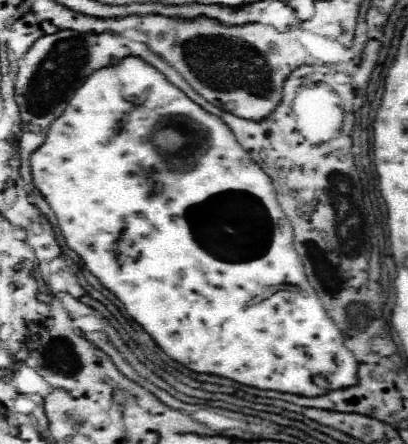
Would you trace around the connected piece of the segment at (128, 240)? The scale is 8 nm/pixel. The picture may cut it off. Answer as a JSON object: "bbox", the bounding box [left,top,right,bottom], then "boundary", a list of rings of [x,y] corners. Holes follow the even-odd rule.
{"bbox":[31,56,357,396],"boundary":[[[127,56],[127,60],[119,60],[119,64],[111,64],[111,68],[99,68],[91,76],[87,76],[87,80],[79,86],[75,96],[69,100],[65,112],[49,126],[45,142],[31,154],[33,184],[45,196],[47,204],[55,212],[57,222],[59,222],[59,230],[61,230],[67,246],[71,250],[75,250],[81,256],[87,270],[93,276],[97,276],[99,282],[105,288],[109,288],[123,302],[127,314],[145,328],[145,332],[151,336],[157,346],[167,356],[181,362],[183,366],[187,366],[193,372],[217,374],[217,376],[235,380],[235,382],[245,384],[245,386],[255,386],[255,388],[263,388],[263,390],[291,392],[291,394],[299,394],[299,396],[321,396],[321,394],[327,394],[327,392],[337,390],[337,388],[353,386],[357,382],[357,378],[355,378],[357,360],[355,360],[353,352],[347,350],[347,346],[343,344],[343,332],[327,316],[321,300],[317,298],[315,290],[309,286],[309,282],[305,278],[303,264],[301,264],[301,260],[299,260],[299,256],[293,248],[291,224],[289,224],[287,216],[283,214],[283,210],[281,210],[281,206],[275,198],[271,178],[239,146],[239,142],[235,140],[232,131],[227,136],[221,136],[221,128],[225,128],[225,126],[217,116],[207,114],[199,104],[191,102],[187,96],[183,96],[181,100],[173,98],[173,92],[181,92],[181,90],[175,88],[157,68],[153,68],[151,64],[143,64],[143,60],[139,60],[139,56]],[[166,116],[183,116],[185,120],[197,122],[199,130],[205,136],[207,148],[203,150],[203,154],[195,162],[195,168],[189,170],[189,172],[171,172],[163,164],[161,154],[157,154],[155,148],[153,148],[153,142],[151,142],[152,131],[155,130],[158,122]],[[157,182],[161,182],[161,192],[159,194],[155,192]],[[288,287],[295,287],[296,289],[299,287],[299,290],[303,290],[305,294],[284,290]],[[259,296],[269,296],[269,298],[263,298],[263,300],[255,302],[253,298]]]}

